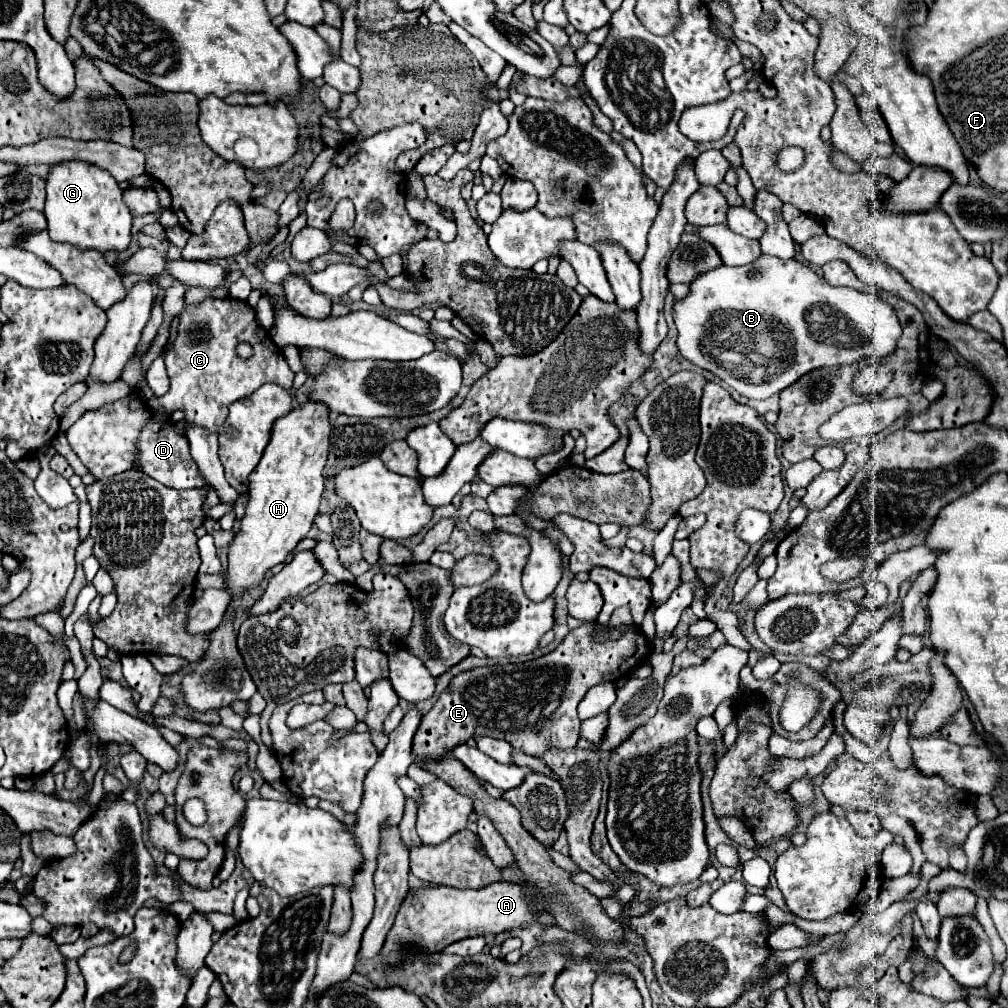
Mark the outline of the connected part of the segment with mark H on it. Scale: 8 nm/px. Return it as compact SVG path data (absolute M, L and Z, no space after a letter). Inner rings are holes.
M306 399L296 409L274 421L270 443L248 479L250 501L246 505L240 533L236 533L230 543L226 589L232 597L248 587L260 585L264 573L282 563L296 543L310 531L324 491L322 469L328 459L330 435L330 409L314 399Z

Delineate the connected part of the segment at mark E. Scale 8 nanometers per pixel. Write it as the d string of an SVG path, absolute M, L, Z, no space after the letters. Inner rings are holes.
M594 623L572 629L548 655L524 663L476 667L452 677L434 707L422 717L414 735L414 755L418 755L418 759L426 755L444 755L444 751L466 743L474 735L504 739L512 743L514 749L538 759L552 747L576 747L580 729L576 707L586 691L598 683L614 683L628 675L632 667L636 669L642 665L650 655L648 639L636 631L636 627L618 641L606 643L596 643L592 639L592 629Z

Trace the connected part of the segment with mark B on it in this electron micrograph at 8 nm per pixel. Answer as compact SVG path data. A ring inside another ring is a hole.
M764 253L748 265L720 265L694 277L688 295L684 299L676 299L672 315L678 329L676 343L680 353L694 365L718 375L724 383L748 399L768 399L816 367L832 367L856 363L862 357L880 359L890 355L896 349L896 341L902 331L892 307L876 295L868 295L852 287L830 287L808 265L796 259L778 259ZM726 349L734 351L734 357L730 357L734 359L734 365L722 363Z

